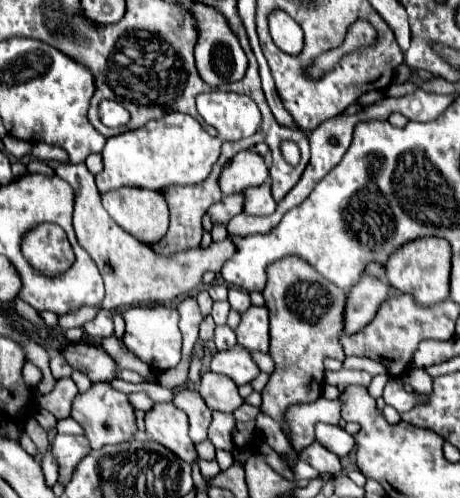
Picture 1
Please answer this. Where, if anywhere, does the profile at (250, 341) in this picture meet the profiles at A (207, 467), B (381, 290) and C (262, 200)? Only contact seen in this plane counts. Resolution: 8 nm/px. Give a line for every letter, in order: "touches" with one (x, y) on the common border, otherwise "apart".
A: apart
B: apart
C: apart

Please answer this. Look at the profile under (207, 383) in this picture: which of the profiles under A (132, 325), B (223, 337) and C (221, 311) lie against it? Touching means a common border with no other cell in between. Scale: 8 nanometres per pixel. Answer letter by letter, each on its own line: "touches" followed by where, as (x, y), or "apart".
A: apart
B: apart
C: apart

